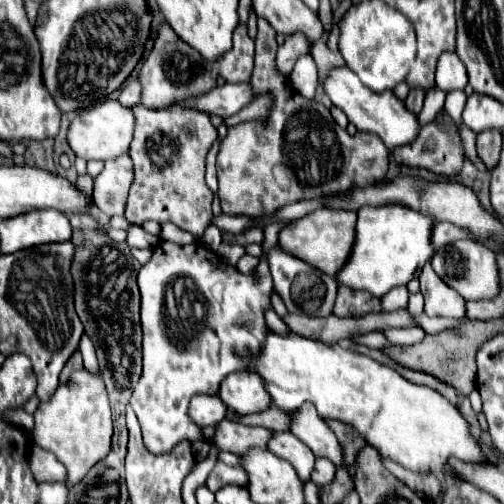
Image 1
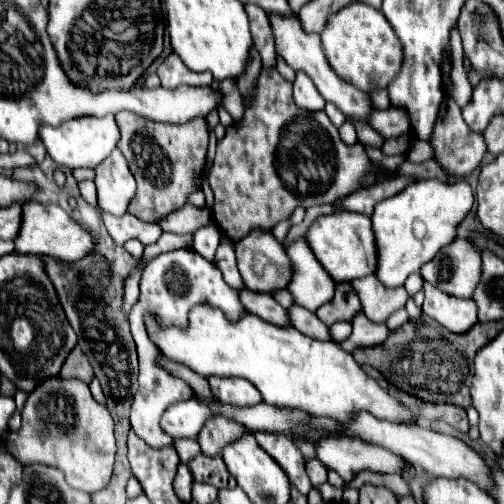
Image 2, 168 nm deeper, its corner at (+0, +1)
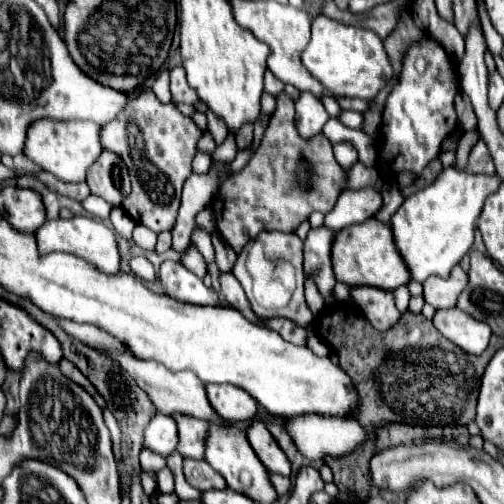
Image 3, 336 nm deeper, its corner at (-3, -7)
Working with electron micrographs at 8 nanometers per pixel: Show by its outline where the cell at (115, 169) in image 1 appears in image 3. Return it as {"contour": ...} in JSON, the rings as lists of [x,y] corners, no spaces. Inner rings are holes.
{"contour":[[[108,150],[88,170],[86,184],[90,186],[92,194],[104,198],[114,208],[118,208],[124,202],[124,196],[132,192],[130,176],[124,162],[120,160],[120,156]]]}

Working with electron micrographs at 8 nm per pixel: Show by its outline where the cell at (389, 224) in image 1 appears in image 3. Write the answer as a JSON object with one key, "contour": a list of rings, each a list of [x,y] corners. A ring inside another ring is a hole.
{"contour":[[[446,168],[436,182],[404,200],[404,204],[392,214],[390,228],[410,280],[424,282],[432,274],[446,276],[462,260],[474,242],[476,218],[482,210],[484,198],[490,192],[496,192],[500,182],[498,176],[472,176]]]}

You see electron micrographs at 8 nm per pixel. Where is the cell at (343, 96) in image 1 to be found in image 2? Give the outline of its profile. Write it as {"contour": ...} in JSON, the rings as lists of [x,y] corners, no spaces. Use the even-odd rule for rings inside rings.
{"contour":[[[267,14],[271,30],[273,30],[273,38],[275,38],[275,54],[279,58],[283,58],[295,72],[305,72],[315,88],[319,90],[319,94],[327,100],[333,102],[347,118],[357,118],[361,122],[367,120],[367,114],[373,110],[369,96],[349,84],[345,84],[345,80],[337,80],[337,76],[333,76],[333,68],[329,68],[329,64],[325,64],[325,56],[321,52],[321,38],[319,34],[309,34],[303,30],[301,22],[297,16],[283,16],[283,14]]]}

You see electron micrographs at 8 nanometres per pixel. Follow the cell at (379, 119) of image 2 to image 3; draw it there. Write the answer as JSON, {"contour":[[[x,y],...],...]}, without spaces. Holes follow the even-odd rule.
{"contour":[[[342,112],[338,120],[340,120],[344,126],[356,128],[356,130],[362,130],[362,124],[364,124],[362,114],[358,114],[358,112]]]}

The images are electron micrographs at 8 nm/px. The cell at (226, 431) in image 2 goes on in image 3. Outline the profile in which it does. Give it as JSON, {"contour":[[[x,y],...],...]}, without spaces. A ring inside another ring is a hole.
{"contour":[[[172,416],[178,424],[178,452],[184,458],[204,460],[204,438],[208,438],[208,424],[204,420],[192,418],[192,416]]]}

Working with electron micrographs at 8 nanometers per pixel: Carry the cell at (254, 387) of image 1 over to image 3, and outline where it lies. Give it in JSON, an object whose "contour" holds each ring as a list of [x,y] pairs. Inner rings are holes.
{"contour":[[[206,384],[206,392],[212,408],[226,422],[248,420],[258,412],[256,400],[252,400],[248,392],[244,392],[242,388],[234,388],[232,384]]]}

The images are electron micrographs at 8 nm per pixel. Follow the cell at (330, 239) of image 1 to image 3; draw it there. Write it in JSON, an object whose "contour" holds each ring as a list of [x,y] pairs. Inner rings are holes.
{"contour":[[[374,218],[336,232],[334,244],[332,244],[332,266],[334,266],[336,280],[344,282],[350,288],[374,286],[374,288],[394,290],[394,288],[410,282],[406,264],[392,242],[390,226],[382,224]]]}

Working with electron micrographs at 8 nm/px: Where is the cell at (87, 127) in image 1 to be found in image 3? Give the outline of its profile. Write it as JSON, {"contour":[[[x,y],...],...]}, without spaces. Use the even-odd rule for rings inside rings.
{"contour":[[[36,120],[28,128],[24,154],[30,156],[42,170],[52,172],[56,178],[64,182],[84,182],[88,168],[100,158],[104,152],[100,144],[100,126],[94,122],[58,122],[58,120]]]}

